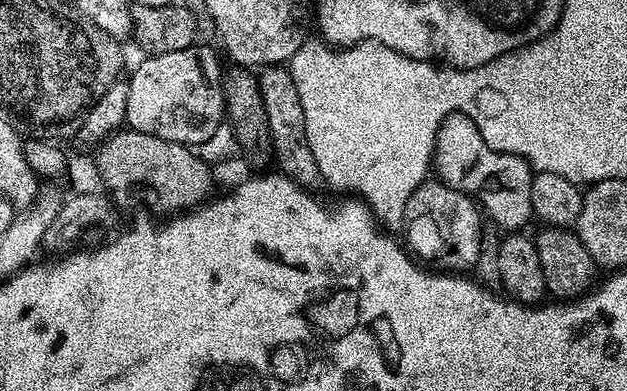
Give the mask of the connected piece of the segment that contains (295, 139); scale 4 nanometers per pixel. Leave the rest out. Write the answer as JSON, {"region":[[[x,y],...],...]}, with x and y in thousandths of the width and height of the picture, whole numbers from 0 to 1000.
{"region":[[[442,166],[419,174],[410,194],[416,253],[426,284],[431,376],[432,384],[440,384],[440,417],[447,425],[442,427],[445,445],[469,460],[482,481],[504,483],[504,476],[512,476],[514,468],[507,412],[501,412],[501,391],[486,353],[482,284],[478,284],[472,233],[463,212],[461,187],[463,182],[455,169]]]}

